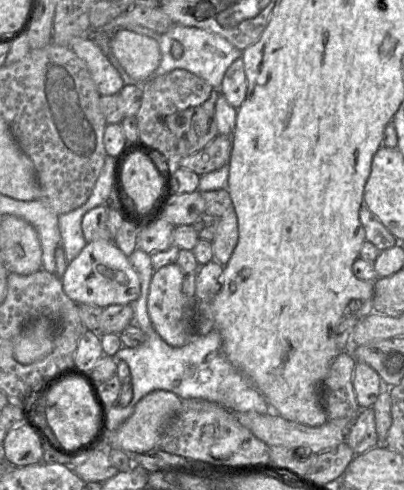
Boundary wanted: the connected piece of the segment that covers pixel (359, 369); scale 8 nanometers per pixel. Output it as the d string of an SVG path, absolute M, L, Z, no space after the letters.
M359 361L355 364L352 383L361 409L371 407L385 385L372 367Z

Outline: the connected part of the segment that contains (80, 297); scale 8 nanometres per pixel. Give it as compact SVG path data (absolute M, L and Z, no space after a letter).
M113 240L87 243L79 255L68 264L61 283L64 293L76 304L91 304L101 308L132 303L140 294L139 276L129 257L123 254Z

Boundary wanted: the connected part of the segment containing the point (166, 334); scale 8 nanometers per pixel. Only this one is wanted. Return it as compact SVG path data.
M177 263L156 269L152 275L147 297L147 312L159 336L170 346L181 347L193 336L190 316L193 312L195 298L188 298L182 291L184 272Z

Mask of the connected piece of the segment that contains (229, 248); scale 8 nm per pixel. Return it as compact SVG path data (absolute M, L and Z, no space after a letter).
M234 206L221 217L216 234L212 240L214 260L223 266L230 260L238 243L238 219Z

